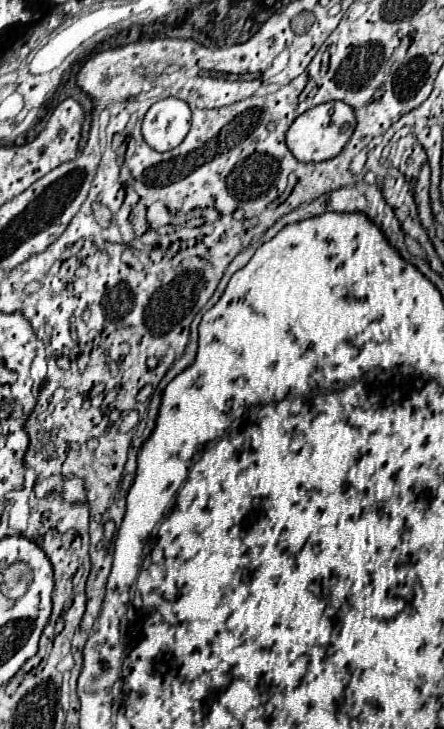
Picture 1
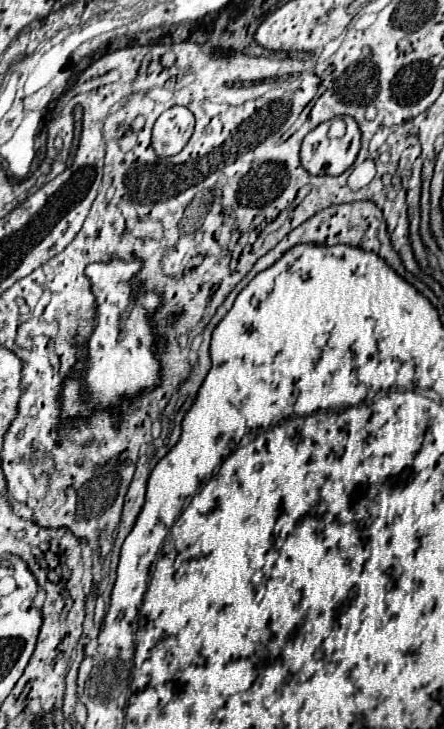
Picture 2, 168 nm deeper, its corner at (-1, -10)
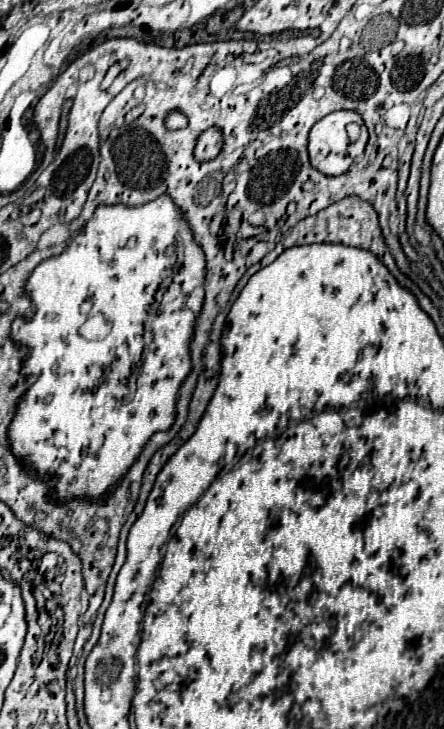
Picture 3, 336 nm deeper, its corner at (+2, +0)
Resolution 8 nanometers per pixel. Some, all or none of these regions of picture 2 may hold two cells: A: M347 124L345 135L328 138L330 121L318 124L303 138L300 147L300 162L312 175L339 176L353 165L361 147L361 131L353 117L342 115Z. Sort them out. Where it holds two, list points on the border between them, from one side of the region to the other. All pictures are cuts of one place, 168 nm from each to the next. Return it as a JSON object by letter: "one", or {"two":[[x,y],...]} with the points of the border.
{"A":"one"}

